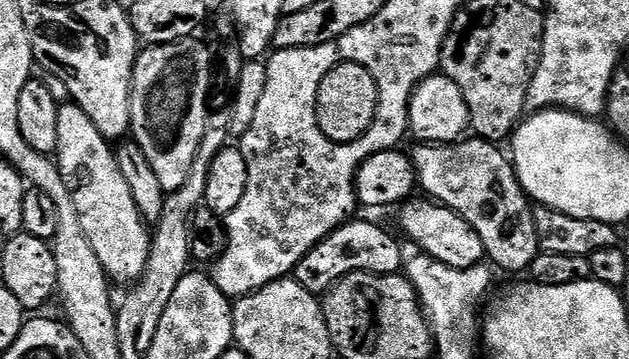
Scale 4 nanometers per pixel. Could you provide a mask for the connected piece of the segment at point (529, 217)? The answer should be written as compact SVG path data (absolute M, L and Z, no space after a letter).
M473 136L472 141L461 139L450 145L425 145L417 144L416 150L411 150L412 166L416 168L416 180L421 190L425 189L431 200L453 209L474 231L482 238L487 260L497 270L505 269L508 273L520 273L531 270L534 259L540 252L538 231L536 230L536 215L533 202L520 185L516 171L507 152L504 153L499 144L484 141L481 137Z

